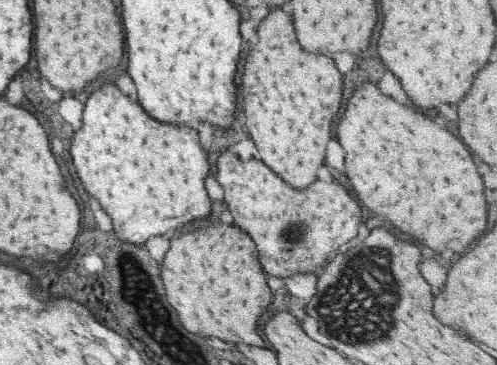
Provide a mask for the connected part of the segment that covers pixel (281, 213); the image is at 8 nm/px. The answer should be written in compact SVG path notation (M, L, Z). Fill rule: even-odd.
M229 147L224 148L224 152L217 161L217 182L223 187L224 199L227 208L231 210L233 222L239 228L247 228L247 234L255 240L259 260L263 266L269 266L265 272L271 276L287 278L297 272L315 272L309 270L317 264L327 264L331 254L341 246L347 244L357 236L357 228L361 222L361 208L359 204L351 198L351 194L345 190L345 186L337 182L315 182L307 190L293 190L287 186L273 170L269 170L260 159L240 160L230 151Z

